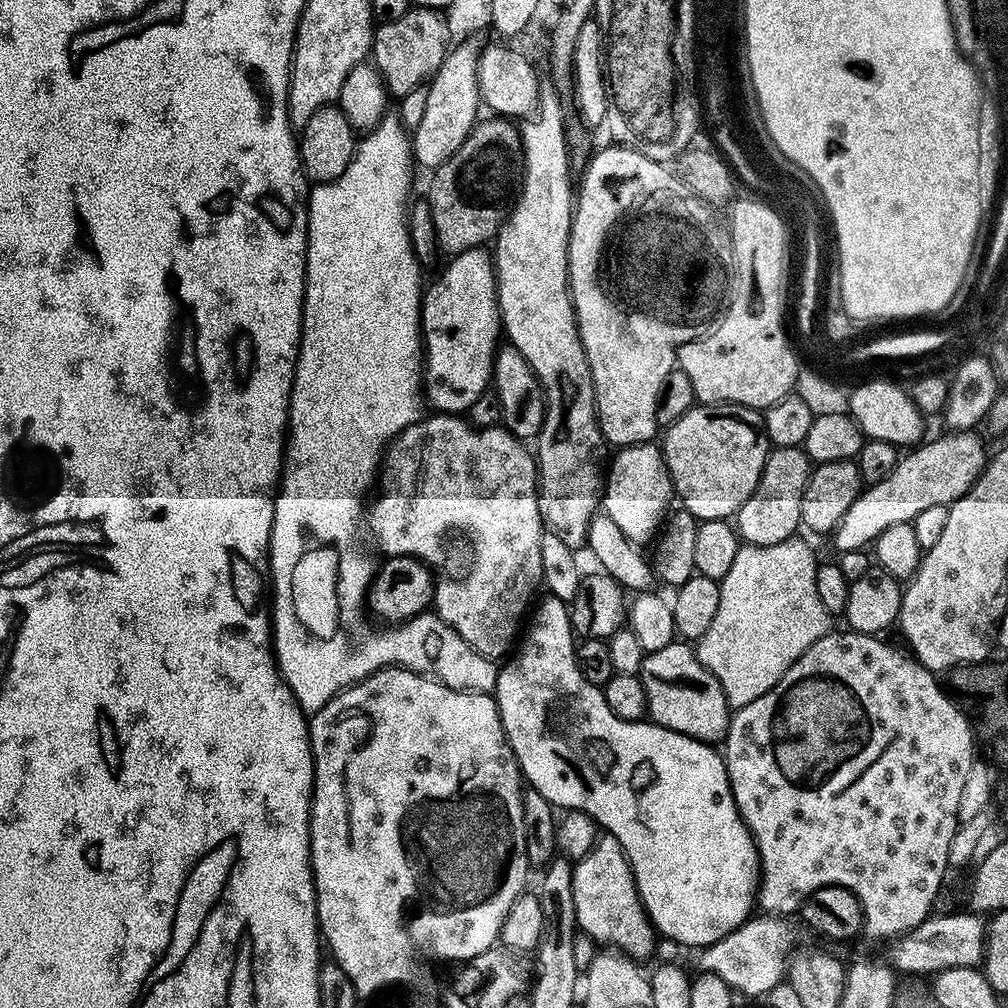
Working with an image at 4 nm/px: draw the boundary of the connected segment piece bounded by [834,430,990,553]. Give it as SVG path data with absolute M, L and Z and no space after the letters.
M972 430L949 431L948 436L940 436L932 441L929 439L913 447L909 456L908 453L901 455L890 478L867 485L854 502L854 506L846 510L834 533L835 551L859 552L865 546L871 545L883 532L890 530L890 526L912 524L922 510L939 504L951 506L955 500L960 500L962 494L970 490L970 486L983 472L984 465L990 459L989 453L984 453L984 444L976 434Z

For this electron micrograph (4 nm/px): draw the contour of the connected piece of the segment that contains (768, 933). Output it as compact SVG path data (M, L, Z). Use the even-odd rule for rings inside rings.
M772 914L753 915L740 924L726 938L699 949L700 972L718 974L722 982L726 982L732 988L733 993L744 996L767 997L768 992L773 990L785 979L788 962L793 955L792 943L796 936L792 928L784 920L779 920Z

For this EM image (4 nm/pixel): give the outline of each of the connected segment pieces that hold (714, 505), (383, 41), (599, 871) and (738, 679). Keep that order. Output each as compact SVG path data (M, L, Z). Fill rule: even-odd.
M697 403L690 410L686 410L686 414L682 414L682 418L678 418L678 422L667 425L664 436L664 444L662 443L662 451L664 453L664 461L668 467L668 473L672 479L672 486L678 500L681 500L683 511L689 512L691 516L696 517L697 521L705 520L728 520L735 517L740 511L740 507L746 502L746 498L750 498L750 494L754 494L754 490L758 486L758 482L762 478L762 470L764 464L768 460L770 451L770 441L768 435L764 432L764 417L757 409L748 408L744 404L702 404Z
M412 6L409 7L406 14L402 14L402 18L383 21L373 31L370 60L383 80L385 89L393 97L396 95L396 98L401 98L414 88L419 88L425 82L431 81L432 77L436 75L436 71L440 69L445 56L450 51L448 40L450 41L450 33L447 19L437 9Z
M601 835L585 857L575 861L572 869L576 927L597 945L624 953L643 962L656 948L658 933L640 900L632 867L628 865L618 838Z
M800 539L783 540L774 546L744 544L738 550L738 558L734 558L734 566L730 566L730 574L720 581L718 614L714 614L714 626L706 630L694 651L700 664L706 666L714 678L718 678L728 699L729 709L745 708L754 702L754 698L762 698L762 694L769 692L783 678L786 670L790 670L796 659L807 648L814 646L818 638L827 636L833 627L834 617L818 598L818 559L812 553L811 546Z

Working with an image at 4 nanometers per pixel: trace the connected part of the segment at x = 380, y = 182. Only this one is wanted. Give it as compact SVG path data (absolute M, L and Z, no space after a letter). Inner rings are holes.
M388 114L380 121L375 128L367 133L355 145L355 152L352 155L352 160L346 166L345 172L336 180L328 183L317 183L314 188L315 194L309 195L308 198L308 249L306 250L306 266L304 267L304 322L300 333L300 352L296 356L296 373L292 379L292 397L288 399L288 427L286 429L286 447L284 449L284 466L278 491L275 493L276 506L274 508L274 526L272 527L272 547L270 549L270 619L272 622L272 646L276 654L276 667L280 670L280 675L284 681L290 686L290 690L294 694L294 698L298 702L298 706L305 714L314 714L318 710L322 710L322 706L326 706L326 702L330 702L335 696L349 688L351 684L357 684L359 680L364 680L368 676L373 676L375 672L380 672L383 668L405 668L411 672L418 672L421 676L431 676L434 680L441 680L446 686L456 689L457 692L486 692L491 693L496 686L496 674L498 671L497 665L489 657L478 654L471 648L460 635L451 628L444 619L431 611L421 612L418 616L411 616L395 626L376 626L380 628L372 629L364 625L364 612L366 616L366 601L368 599L368 590L372 586L372 577L374 575L374 564L372 560L363 552L362 549L356 548L356 531L362 528L362 517L366 512L366 500L364 504L364 495L368 492L368 487L372 483L377 483L378 469L382 464L382 457L386 452L386 445L396 439L396 435L402 430L406 430L411 424L415 424L421 419L422 411L420 412L420 400L422 404L422 284L420 288L420 268L421 265L416 259L416 253L412 250L412 241L408 239L408 222L406 219L406 205L409 203L410 195L408 196L408 160L410 164L410 136L405 127L400 123L399 115Z

